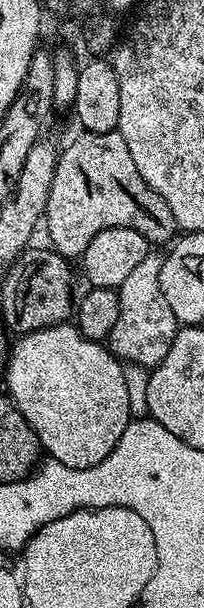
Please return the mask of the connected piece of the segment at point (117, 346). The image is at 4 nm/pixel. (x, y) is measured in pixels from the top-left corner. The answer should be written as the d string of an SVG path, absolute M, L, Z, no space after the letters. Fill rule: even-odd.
M150 252L117 290L119 320L115 320L115 328L111 328L107 345L122 363L146 368L158 366L177 335L179 324L175 320L175 312L171 312L167 299L163 297L163 288L159 288L161 260L160 253Z

